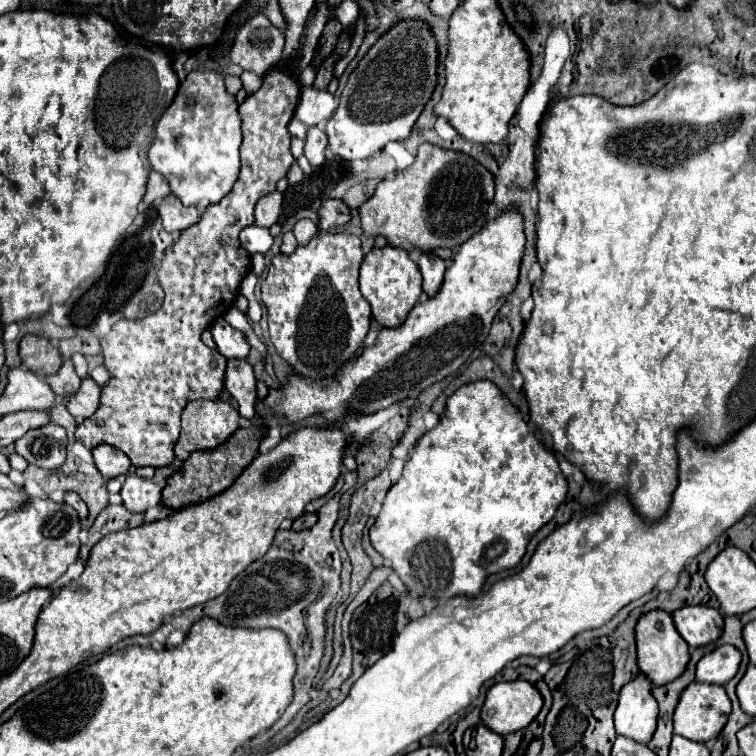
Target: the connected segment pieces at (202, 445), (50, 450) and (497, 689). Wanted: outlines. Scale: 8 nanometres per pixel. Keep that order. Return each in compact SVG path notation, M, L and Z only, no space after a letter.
M197 400L197 402L189 402L183 408L181 414L181 432L179 432L179 440L175 444L175 456L179 460L187 460L187 456L195 450L211 450L217 448L219 444L223 444L227 440L227 436L231 436L231 432L235 432L239 428L239 412L223 400Z
M47 424L41 428L31 428L31 432L25 432L15 442L15 452L21 454L29 464L51 470L63 464L65 446L67 446L65 428Z
M523 680L493 684L481 706L481 722L505 736L531 724L543 706L541 694L533 684Z

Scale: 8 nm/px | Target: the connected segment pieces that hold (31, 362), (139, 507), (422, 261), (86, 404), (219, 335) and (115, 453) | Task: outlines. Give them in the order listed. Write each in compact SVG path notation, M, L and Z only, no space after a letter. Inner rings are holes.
M33 334L23 336L19 344L19 356L31 372L37 372L43 376L55 374L63 362L59 348L51 340L39 338Z
M127 476L121 488L121 496L129 512L145 512L161 502L161 486L147 478Z
M421 254L417 264L423 274L423 292L431 298L439 292L439 288L443 284L443 274L445 274L447 264L433 254Z
M83 378L81 388L69 398L67 408L79 420L89 418L99 408L99 396L101 396L99 384L93 378Z
M217 318L211 326L211 334L219 352L225 358L247 358L251 346L241 330L229 326L223 318Z
M99 444L93 450L93 458L95 458L95 466L97 470L103 474L103 478L117 478L121 474L125 474L131 466L131 460L127 458L127 454L119 452L117 448L109 446L109 444Z

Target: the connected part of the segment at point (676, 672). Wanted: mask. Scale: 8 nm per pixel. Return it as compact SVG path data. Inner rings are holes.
M653 610L639 618L639 622L637 622L637 664L639 664L639 670L655 686L663 686L663 684L669 684L669 680L679 678L683 674L683 670L687 668L689 658L691 658L689 646L679 636L679 632L673 626L673 620L667 612Z

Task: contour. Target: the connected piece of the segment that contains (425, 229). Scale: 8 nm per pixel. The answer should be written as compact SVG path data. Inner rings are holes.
M421 144L417 158L393 180L377 184L375 194L361 204L361 224L369 236L387 236L391 246L429 252L433 248L457 250L467 238L481 230L495 194L493 174L463 152Z

